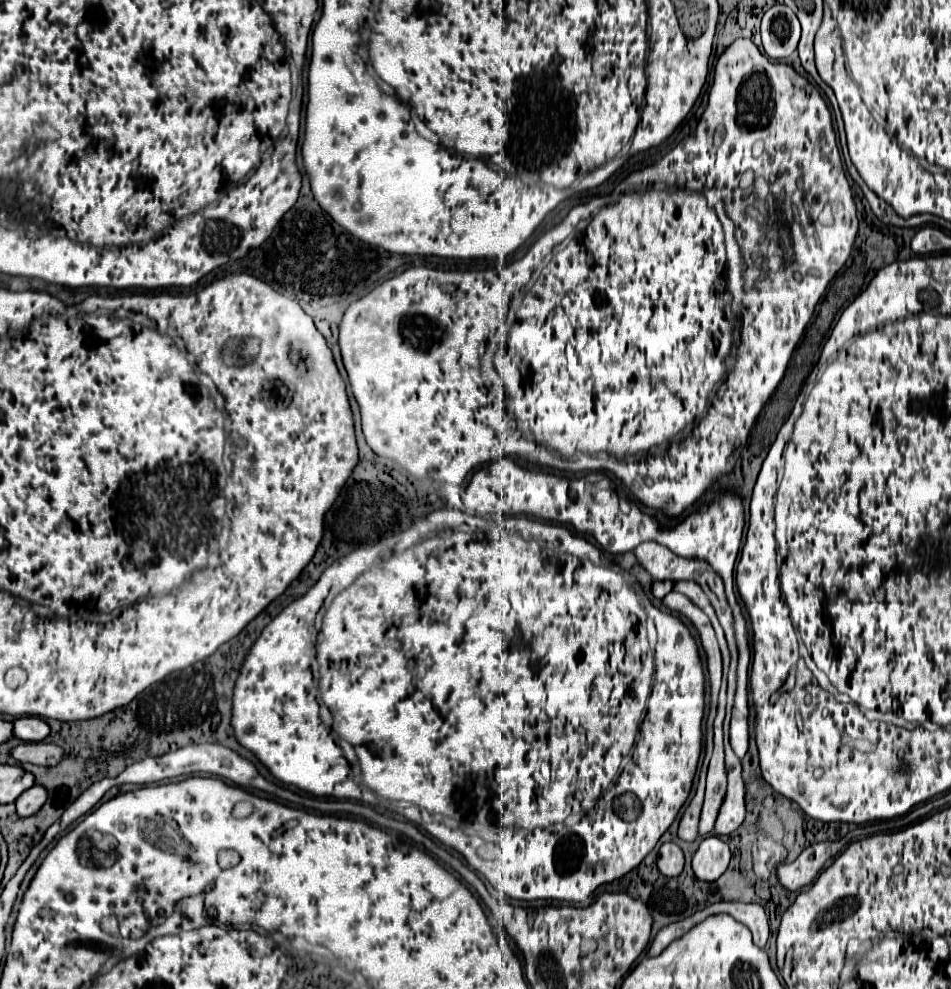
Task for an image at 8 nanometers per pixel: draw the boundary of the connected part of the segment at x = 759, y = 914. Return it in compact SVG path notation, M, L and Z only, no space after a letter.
M741 903L741 917L735 917L743 921L751 933L753 933L753 943L759 947L767 945L769 939L769 917L759 903Z

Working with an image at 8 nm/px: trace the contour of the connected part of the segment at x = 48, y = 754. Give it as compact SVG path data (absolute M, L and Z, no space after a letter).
M21 743L11 751L11 757L19 763L33 765L57 765L63 755L63 749L53 743Z

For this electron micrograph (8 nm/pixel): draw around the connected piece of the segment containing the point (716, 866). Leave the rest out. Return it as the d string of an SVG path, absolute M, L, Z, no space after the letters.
M709 835L697 847L697 851L691 859L691 867L693 867L693 873L697 879L715 881L725 873L729 859L731 859L731 851L729 851L727 843L715 835Z

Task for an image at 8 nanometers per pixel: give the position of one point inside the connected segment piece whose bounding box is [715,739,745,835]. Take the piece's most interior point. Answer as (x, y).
(732, 813)

